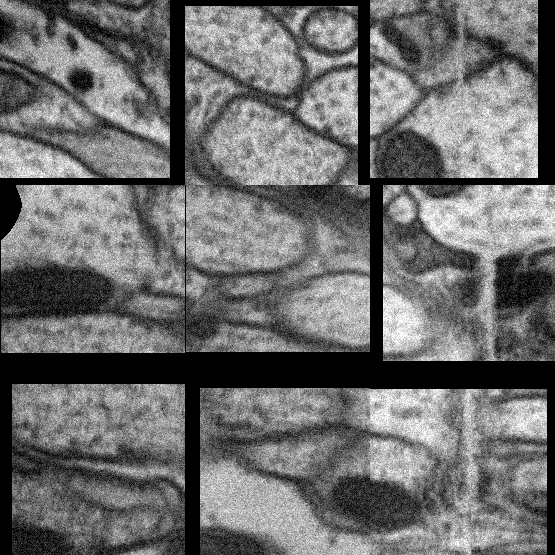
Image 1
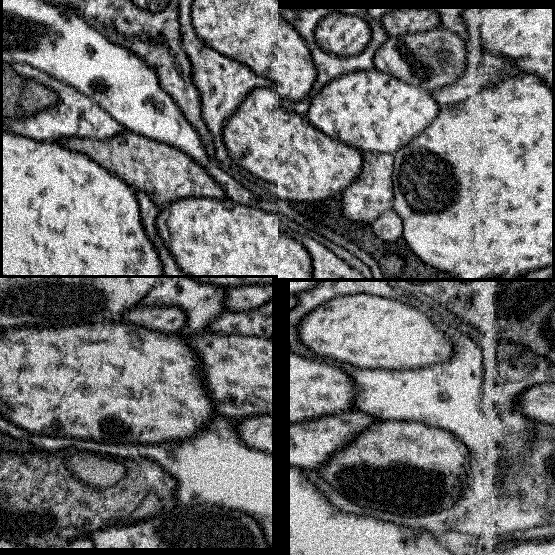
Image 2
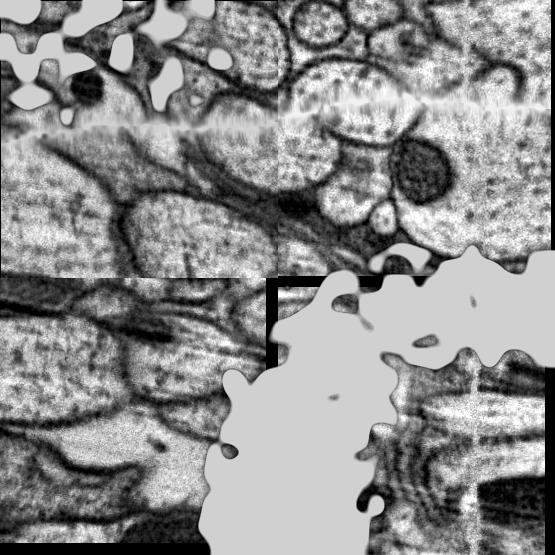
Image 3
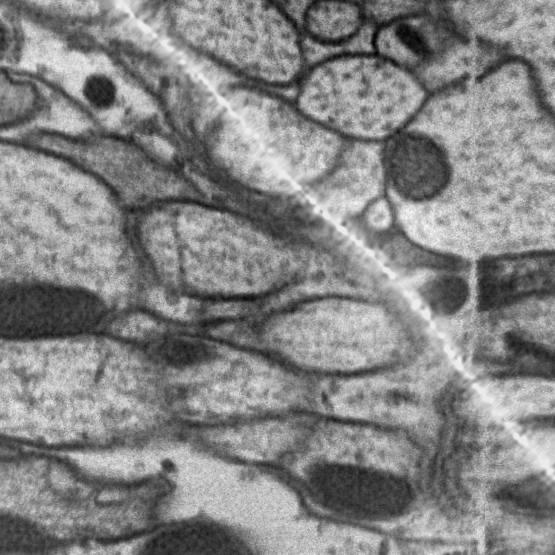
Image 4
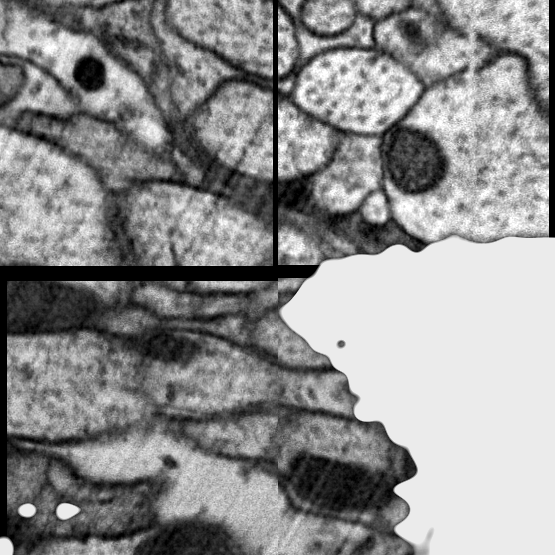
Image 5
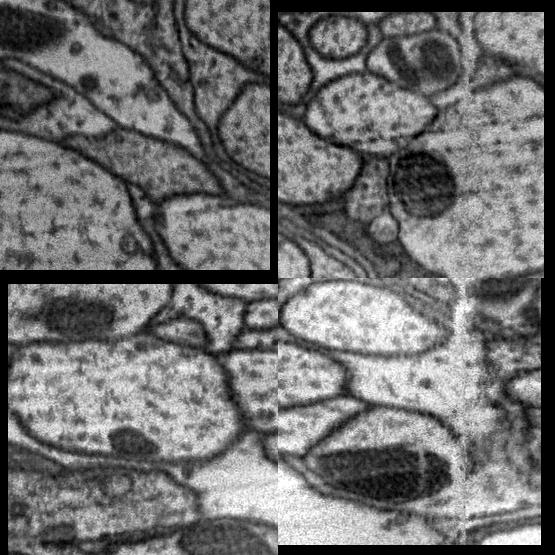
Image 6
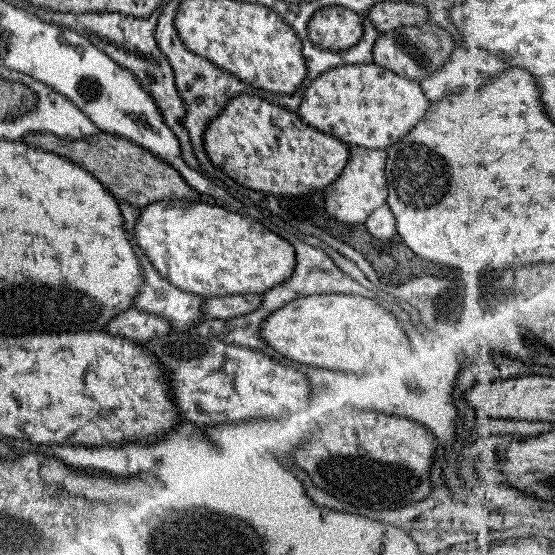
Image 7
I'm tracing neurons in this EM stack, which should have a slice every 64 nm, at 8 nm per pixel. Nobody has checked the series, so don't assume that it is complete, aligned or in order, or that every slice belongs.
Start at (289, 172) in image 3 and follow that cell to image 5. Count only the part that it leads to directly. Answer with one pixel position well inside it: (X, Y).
(256, 132)

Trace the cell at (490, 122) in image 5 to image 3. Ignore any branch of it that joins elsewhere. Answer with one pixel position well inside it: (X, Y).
(482, 177)

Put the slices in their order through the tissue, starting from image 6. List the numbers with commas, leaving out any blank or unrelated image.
6, 2, 1, 7, 4, 5, 3

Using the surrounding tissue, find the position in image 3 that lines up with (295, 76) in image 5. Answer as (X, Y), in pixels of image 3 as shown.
(289, 88)

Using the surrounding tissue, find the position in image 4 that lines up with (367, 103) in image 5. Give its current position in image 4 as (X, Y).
(368, 110)

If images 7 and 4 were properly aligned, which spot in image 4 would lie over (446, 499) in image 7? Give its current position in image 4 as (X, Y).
(445, 508)

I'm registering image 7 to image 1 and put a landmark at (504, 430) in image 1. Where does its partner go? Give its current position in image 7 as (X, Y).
(519, 409)

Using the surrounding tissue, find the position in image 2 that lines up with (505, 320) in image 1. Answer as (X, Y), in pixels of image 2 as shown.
(504, 333)

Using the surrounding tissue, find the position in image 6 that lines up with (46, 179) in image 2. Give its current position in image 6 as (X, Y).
(36, 174)

